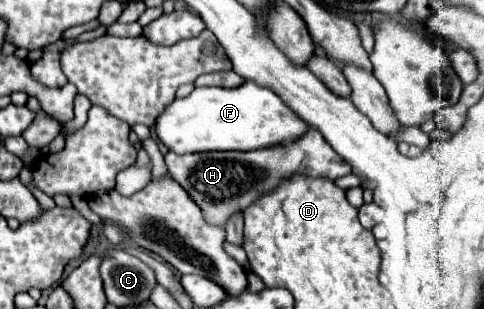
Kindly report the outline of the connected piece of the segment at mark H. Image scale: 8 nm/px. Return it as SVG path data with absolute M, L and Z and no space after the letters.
M310 129L304 137L292 143L256 149L256 151L214 151L214 153L188 153L178 155L168 151L164 155L166 167L170 167L170 177L186 189L188 197L202 209L204 219L210 225L224 227L230 215L242 213L262 195L276 189L282 179L298 173L306 177L326 177L330 181L348 175L350 165L326 143L326 139Z

